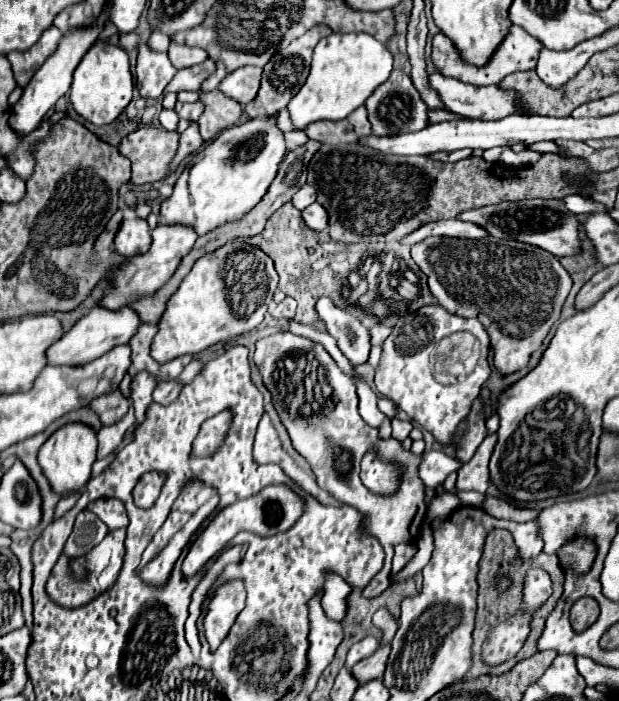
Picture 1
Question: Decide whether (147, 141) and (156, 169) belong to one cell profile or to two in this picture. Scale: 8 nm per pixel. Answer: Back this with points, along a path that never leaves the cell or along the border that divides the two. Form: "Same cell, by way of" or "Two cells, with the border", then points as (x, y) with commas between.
Same cell, by way of (159, 155)

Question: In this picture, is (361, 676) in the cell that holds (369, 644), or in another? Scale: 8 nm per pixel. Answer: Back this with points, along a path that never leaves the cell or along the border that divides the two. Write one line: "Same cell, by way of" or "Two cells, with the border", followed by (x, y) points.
Two cells, with the border (351, 669), (358, 662), (360, 662), (360, 660), (364, 660), (364, 658), (368, 658), (368, 656), (371, 656), (381, 645)

